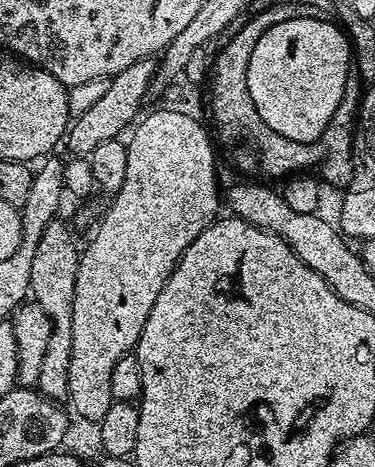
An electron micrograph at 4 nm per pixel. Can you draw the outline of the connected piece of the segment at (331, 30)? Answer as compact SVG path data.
M296 18L280 22L261 35L253 47L248 64L248 88L257 114L271 134L284 136L292 145L314 145L329 126L333 114L343 97L343 87L353 68L352 44L346 31L330 19Z

